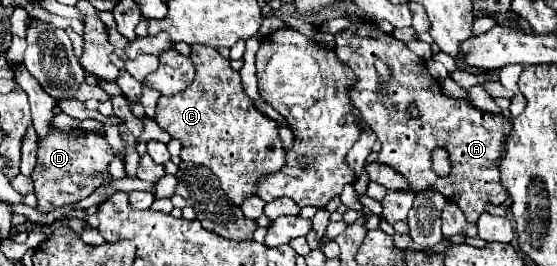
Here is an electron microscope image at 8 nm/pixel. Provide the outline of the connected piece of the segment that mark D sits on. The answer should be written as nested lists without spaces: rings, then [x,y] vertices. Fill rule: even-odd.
[[[51,129],[47,137],[39,137],[37,147],[37,167],[33,177],[35,195],[39,199],[39,211],[49,213],[59,205],[75,203],[89,197],[107,175],[107,167],[113,161],[113,149],[109,147],[105,135],[95,131],[85,131],[81,135],[71,135],[67,131]]]

